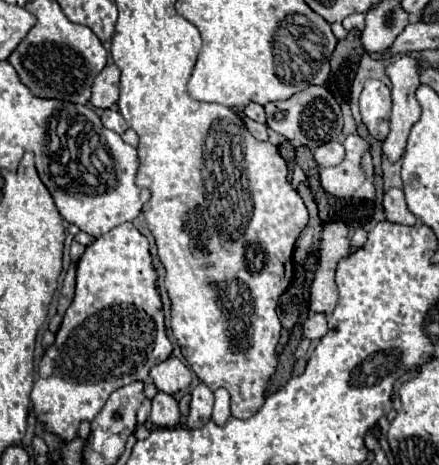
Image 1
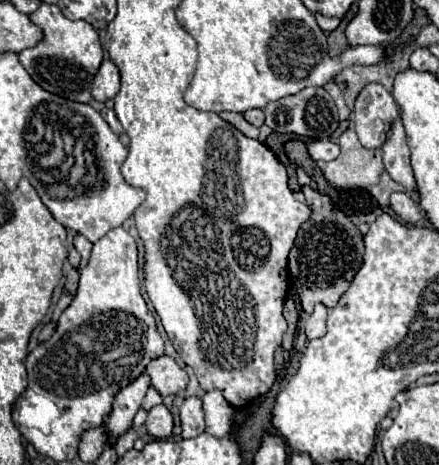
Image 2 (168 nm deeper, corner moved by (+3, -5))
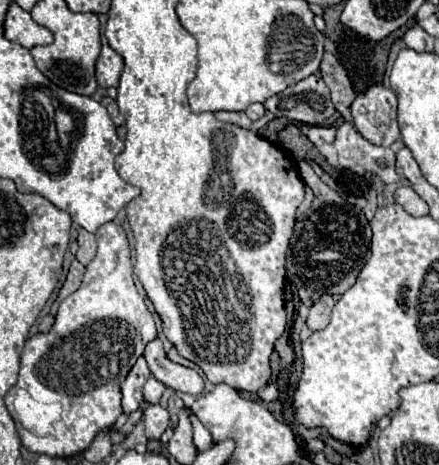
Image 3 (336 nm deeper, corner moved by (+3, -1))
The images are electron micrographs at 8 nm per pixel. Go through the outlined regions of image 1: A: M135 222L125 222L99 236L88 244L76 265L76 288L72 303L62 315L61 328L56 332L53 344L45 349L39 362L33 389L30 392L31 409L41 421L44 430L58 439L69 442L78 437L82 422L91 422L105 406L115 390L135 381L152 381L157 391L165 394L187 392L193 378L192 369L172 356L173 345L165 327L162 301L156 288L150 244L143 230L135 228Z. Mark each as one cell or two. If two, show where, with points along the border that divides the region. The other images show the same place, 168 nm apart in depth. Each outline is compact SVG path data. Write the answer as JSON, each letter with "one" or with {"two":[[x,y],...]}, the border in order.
{"A":{"two":[[170,355],[159,361],[148,372],[149,379]]}}

